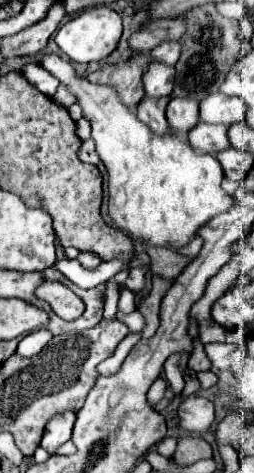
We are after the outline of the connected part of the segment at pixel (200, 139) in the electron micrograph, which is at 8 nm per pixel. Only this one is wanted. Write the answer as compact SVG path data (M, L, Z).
M198 122L198 124L188 132L188 144L190 144L194 150L200 150L200 152L204 152L204 154L218 154L220 150L226 150L226 148L230 146L228 126Z

